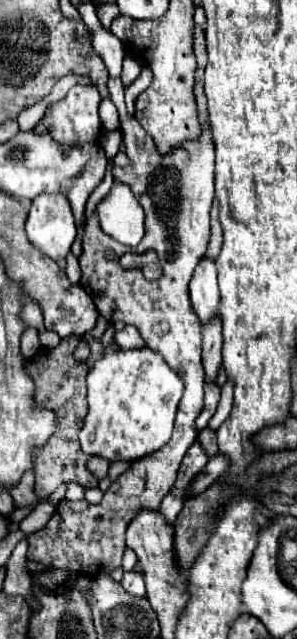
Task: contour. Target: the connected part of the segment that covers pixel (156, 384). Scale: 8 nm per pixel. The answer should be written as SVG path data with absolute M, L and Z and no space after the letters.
M150 348L106 350L104 358L88 372L88 414L78 432L82 452L108 462L118 458L134 462L160 450L172 436L182 392L180 376Z

